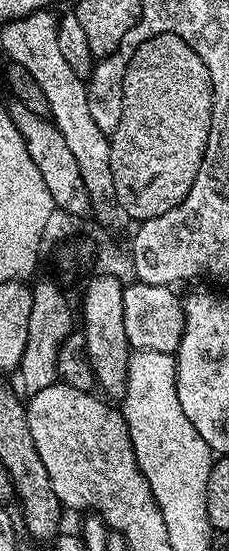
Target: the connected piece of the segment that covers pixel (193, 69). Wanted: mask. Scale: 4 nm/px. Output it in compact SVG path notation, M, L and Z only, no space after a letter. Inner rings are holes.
M177 34L151 36L144 41L141 52L142 55L145 54L147 56L147 60L134 58L127 64L127 76L123 76L123 88L119 91L119 97L121 99L119 124L113 129L113 133L109 139L109 147L111 148L111 176L115 184L117 204L120 213L122 215L126 214L129 218L134 218L134 223L137 224L151 220L155 216L163 216L163 212L171 212L171 208L179 206L187 196L187 192L191 192L191 188L195 184L195 176L199 176L199 168L205 159L207 136L211 132L211 112L213 111L211 72L207 72L207 64L203 64L199 52L195 52L195 48L191 48L191 44L187 40L183 40Z

